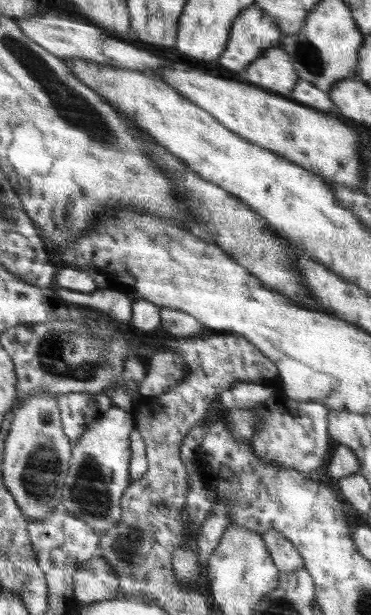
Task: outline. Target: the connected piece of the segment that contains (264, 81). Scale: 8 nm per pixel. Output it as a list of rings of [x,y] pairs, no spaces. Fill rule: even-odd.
[[[280,45],[268,49],[263,56],[252,61],[244,72],[248,82],[264,86],[266,90],[276,88],[276,94],[290,94],[300,79],[298,72],[292,68],[292,58]]]

